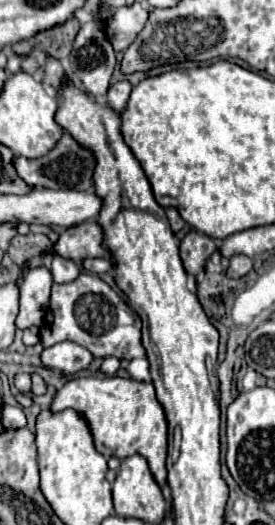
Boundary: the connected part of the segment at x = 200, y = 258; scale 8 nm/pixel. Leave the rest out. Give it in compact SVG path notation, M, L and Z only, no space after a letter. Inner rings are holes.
M190 232L180 242L180 258L184 264L184 270L190 276L198 276L198 272L204 270L206 260L214 254L216 244L210 236L200 232Z

